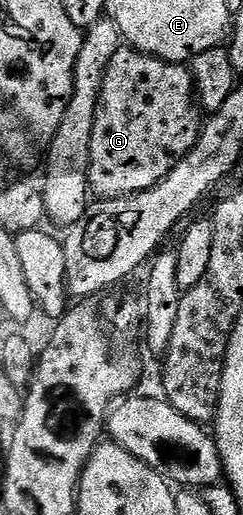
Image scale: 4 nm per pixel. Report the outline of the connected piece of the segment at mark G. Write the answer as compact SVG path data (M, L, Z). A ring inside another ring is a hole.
M127 45L110 57L110 65L104 71L102 93L94 117L94 133L90 137L90 161L88 162L88 186L93 196L117 199L139 191L149 191L158 185L174 169L174 165L198 141L202 115L198 110L196 85L191 70L182 63L167 63L153 55L143 55Z

